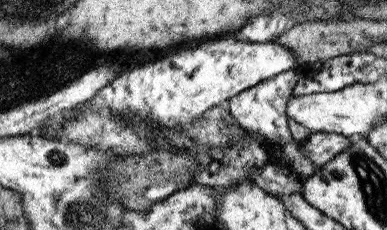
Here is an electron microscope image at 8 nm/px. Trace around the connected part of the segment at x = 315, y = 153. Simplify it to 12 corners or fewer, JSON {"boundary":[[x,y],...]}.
{"boundary":[[317,132],[304,142],[316,168],[326,165],[358,136]]}

